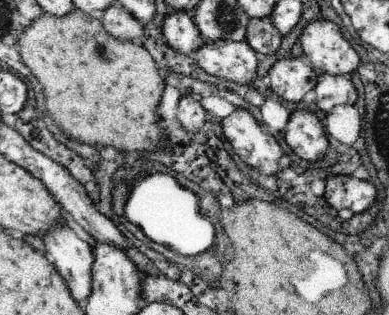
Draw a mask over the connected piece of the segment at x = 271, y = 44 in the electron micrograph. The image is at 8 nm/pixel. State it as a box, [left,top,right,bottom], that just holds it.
[245,16,281,56]

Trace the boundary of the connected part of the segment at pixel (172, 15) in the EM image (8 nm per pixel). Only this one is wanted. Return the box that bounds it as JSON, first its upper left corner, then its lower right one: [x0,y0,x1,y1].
[163,12,207,56]

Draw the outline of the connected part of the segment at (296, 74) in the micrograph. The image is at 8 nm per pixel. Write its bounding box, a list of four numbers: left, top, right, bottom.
[267,58,319,104]

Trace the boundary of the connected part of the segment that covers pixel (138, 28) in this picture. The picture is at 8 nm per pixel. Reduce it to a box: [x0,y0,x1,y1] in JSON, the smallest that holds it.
[97,4,143,42]

